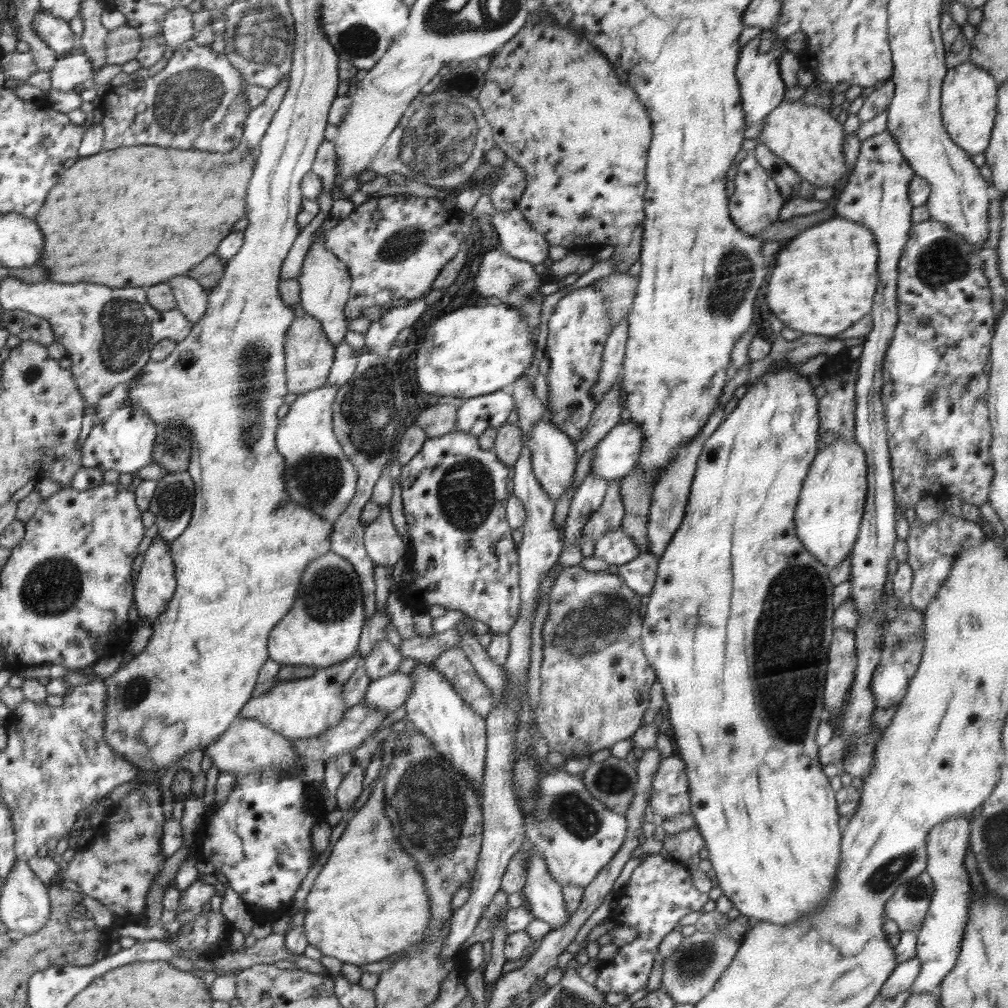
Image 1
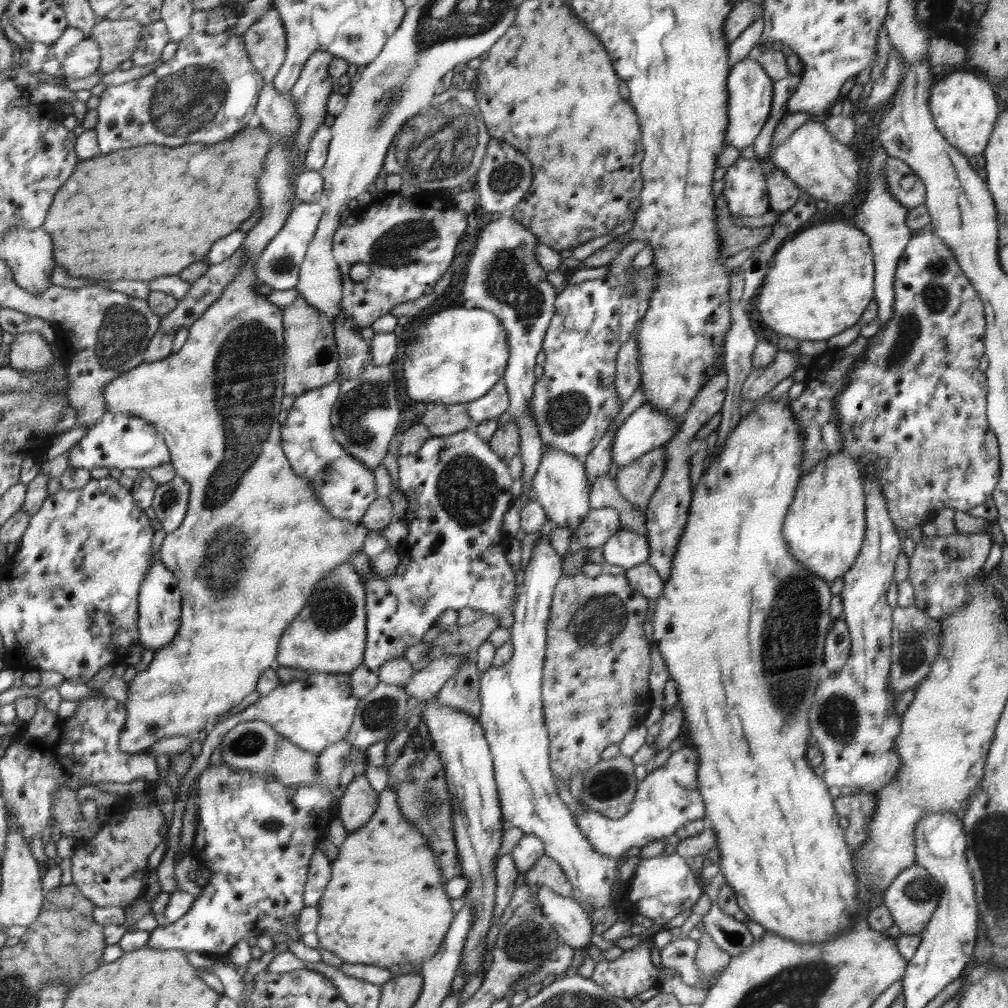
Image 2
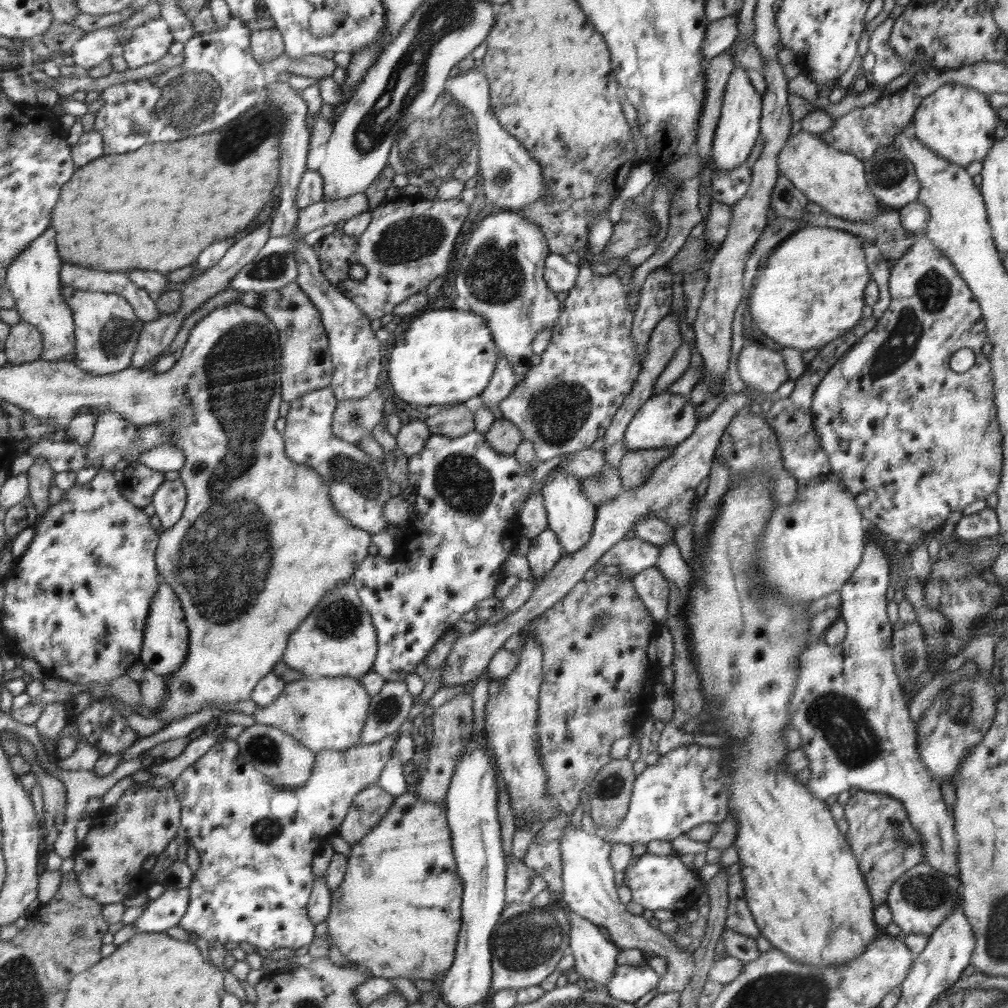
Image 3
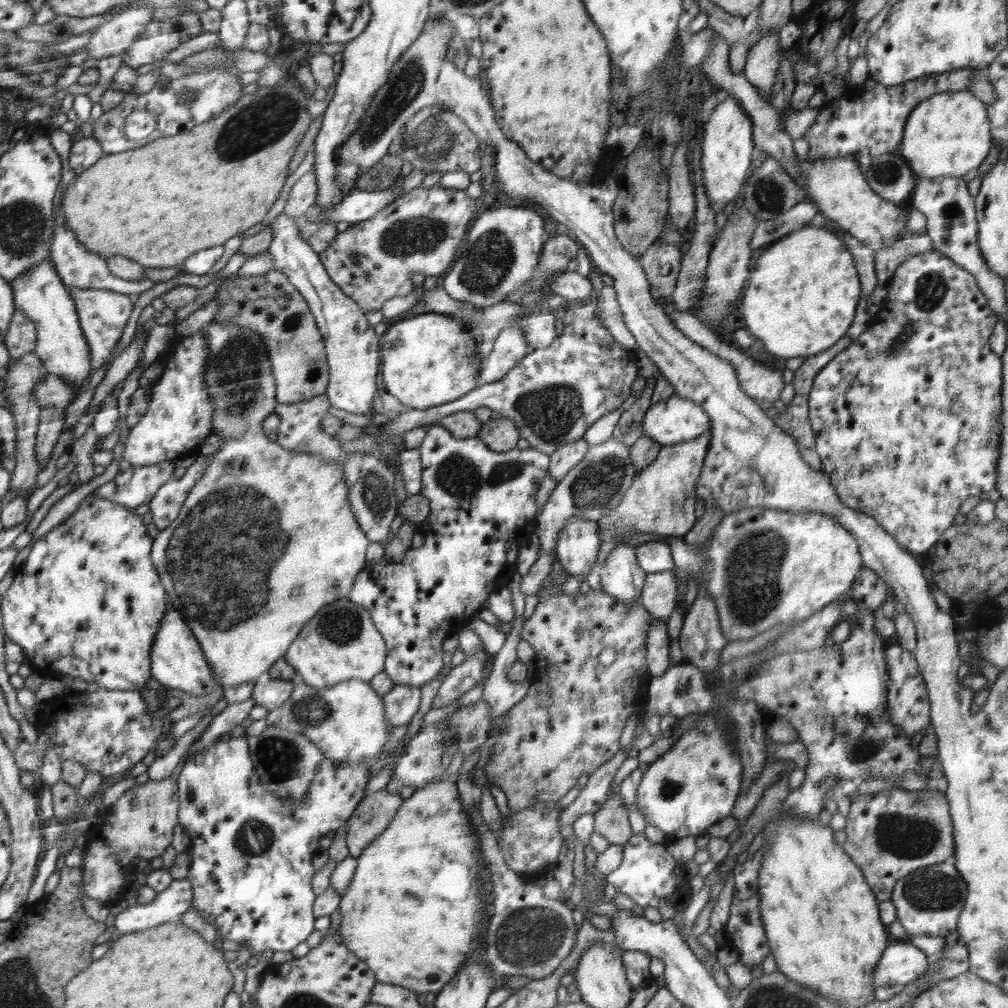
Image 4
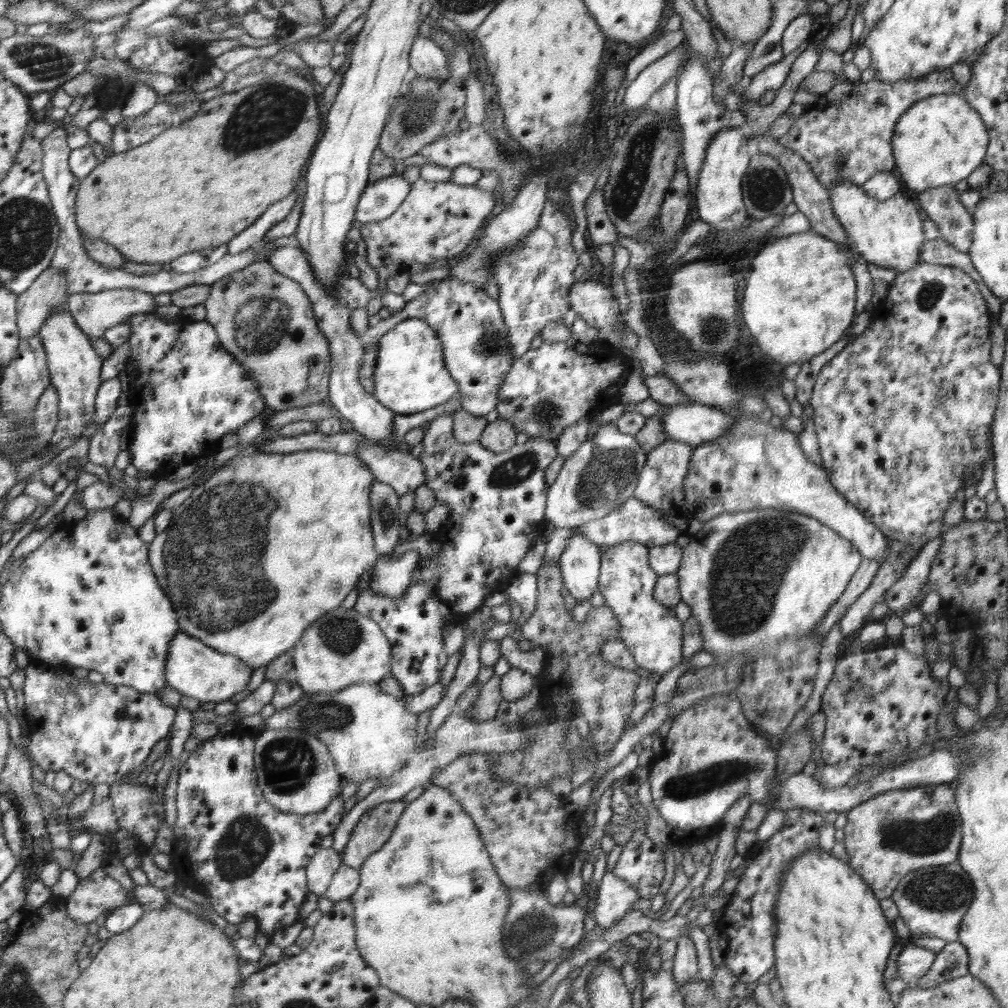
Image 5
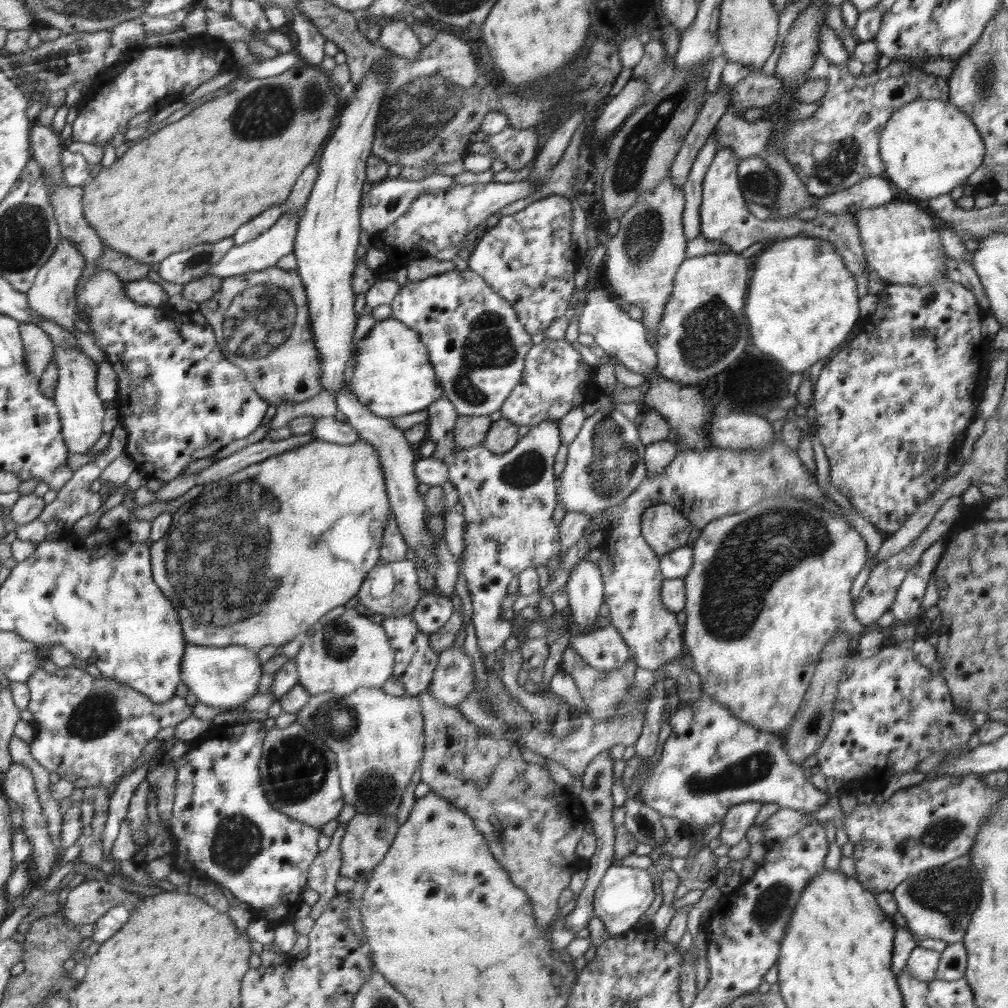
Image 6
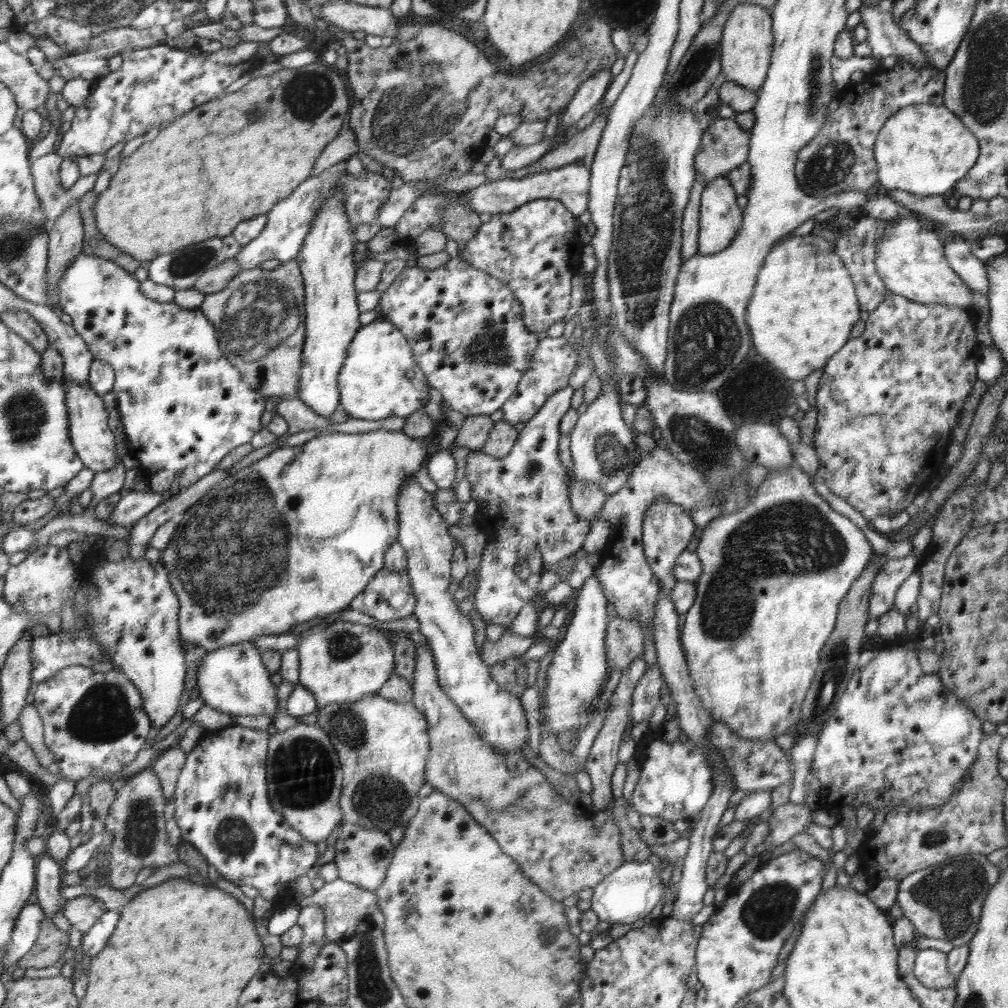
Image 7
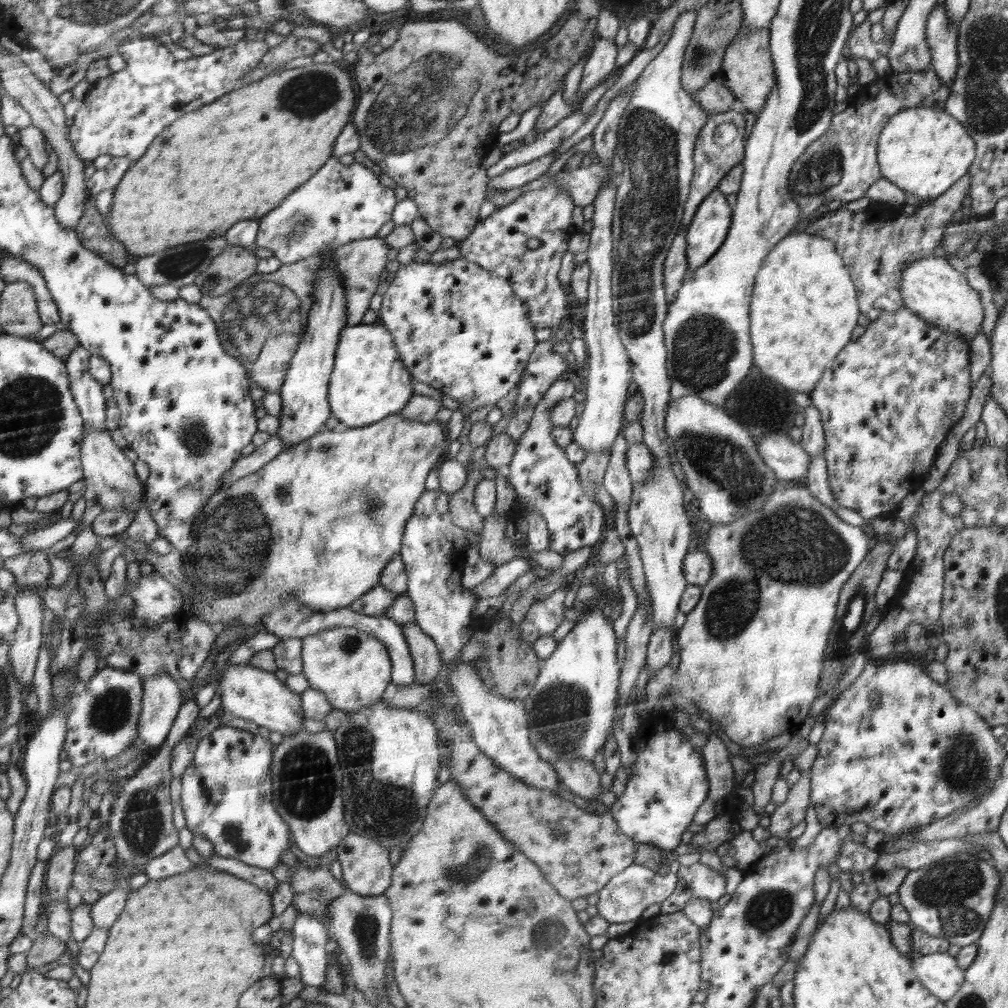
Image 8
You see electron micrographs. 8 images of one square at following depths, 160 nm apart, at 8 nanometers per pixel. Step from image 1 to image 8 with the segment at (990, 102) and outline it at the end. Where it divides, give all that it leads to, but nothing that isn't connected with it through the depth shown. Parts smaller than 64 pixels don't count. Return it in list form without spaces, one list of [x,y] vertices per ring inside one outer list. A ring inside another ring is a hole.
[[[922,106],[900,111],[888,120],[878,139],[877,159],[885,180],[923,200],[940,197],[962,179],[975,152],[975,140],[958,120],[945,110]]]

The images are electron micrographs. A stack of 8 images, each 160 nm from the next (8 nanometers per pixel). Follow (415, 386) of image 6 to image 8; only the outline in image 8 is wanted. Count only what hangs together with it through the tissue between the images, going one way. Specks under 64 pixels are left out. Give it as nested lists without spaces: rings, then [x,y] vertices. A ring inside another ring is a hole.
[[[379,322],[346,328],[346,336],[342,336],[342,348],[338,348],[338,368],[333,371],[334,380],[330,380],[330,404],[334,404],[334,418],[339,420],[341,427],[349,429],[377,423],[402,411],[414,396],[410,374],[397,351],[394,336]]]

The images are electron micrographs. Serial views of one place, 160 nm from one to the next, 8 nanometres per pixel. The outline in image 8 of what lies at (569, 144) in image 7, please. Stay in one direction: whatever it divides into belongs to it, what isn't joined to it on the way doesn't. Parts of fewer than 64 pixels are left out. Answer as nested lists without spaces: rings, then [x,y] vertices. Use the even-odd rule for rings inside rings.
[[[552,152],[532,162],[517,166],[516,168],[507,170],[505,173],[492,177],[492,180],[489,180],[487,188],[508,191],[518,188],[518,186],[526,185],[542,176],[550,164],[554,162],[556,155],[555,152]]]

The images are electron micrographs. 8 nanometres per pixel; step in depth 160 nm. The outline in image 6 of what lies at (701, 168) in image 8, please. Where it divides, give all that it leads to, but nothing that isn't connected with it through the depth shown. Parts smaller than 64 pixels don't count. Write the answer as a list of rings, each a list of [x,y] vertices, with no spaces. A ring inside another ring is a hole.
[[[724,113],[713,132],[717,132],[717,151],[731,148],[734,156],[746,159],[760,156],[774,130],[774,124],[766,119],[755,123],[745,121],[742,115]]]

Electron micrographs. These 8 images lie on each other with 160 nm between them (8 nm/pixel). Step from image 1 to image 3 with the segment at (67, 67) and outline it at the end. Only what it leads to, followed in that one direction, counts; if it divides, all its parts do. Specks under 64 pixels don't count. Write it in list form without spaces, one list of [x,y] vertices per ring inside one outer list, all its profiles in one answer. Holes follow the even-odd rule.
[[[114,25],[102,27],[86,33],[72,47],[70,52],[75,64],[86,69],[98,66],[120,48],[119,28]]]

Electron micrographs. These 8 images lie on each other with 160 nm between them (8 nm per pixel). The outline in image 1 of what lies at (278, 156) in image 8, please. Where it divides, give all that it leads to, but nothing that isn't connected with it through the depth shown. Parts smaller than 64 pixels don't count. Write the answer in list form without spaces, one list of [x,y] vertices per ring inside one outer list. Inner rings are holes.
[[[242,144],[228,153],[145,145],[115,148],[112,152],[102,150],[98,154],[78,160],[78,164],[74,163],[74,168],[70,168],[70,172],[66,172],[66,176],[62,176],[62,184],[58,184],[58,188],[54,188],[54,192],[50,192],[50,200],[46,200],[46,208],[42,208],[42,212],[36,218],[38,224],[42,224],[42,232],[46,232],[46,252],[42,254],[42,266],[46,266],[46,270],[50,270],[50,280],[54,280],[54,282],[94,282],[94,284],[110,284],[112,288],[134,286],[134,284],[138,284],[138,287],[150,286],[185,275],[189,270],[193,270],[198,264],[214,255],[218,242],[231,234],[232,226],[240,218],[246,216],[248,189],[253,179],[253,170],[257,164],[258,155],[259,150],[251,151]]]

